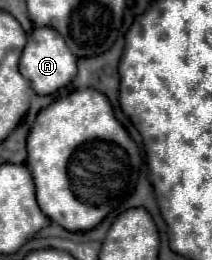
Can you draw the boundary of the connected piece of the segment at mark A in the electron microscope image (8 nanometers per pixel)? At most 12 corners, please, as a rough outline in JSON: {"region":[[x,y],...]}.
{"region":[[36,27],[20,73],[38,95],[76,75],[76,55],[52,27]]}

